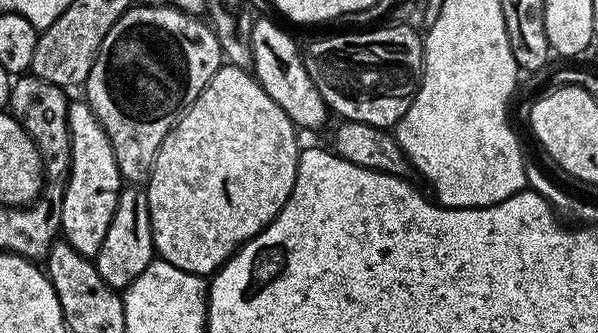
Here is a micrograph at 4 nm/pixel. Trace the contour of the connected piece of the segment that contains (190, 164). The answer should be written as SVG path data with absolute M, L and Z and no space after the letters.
M225 63L223 67L220 67L206 83L202 94L198 94L196 101L184 111L180 121L166 134L166 138L156 155L152 175L146 181L148 209L152 223L152 246L155 255L174 266L178 266L178 270L183 272L192 272L196 276L205 278L215 274L247 240L253 240L262 229L270 226L270 222L274 222L274 218L282 210L282 206L286 206L286 202L294 190L296 171L302 151L302 144L296 141L296 135L298 135L298 129L286 114L286 110L282 110L282 106L278 106L278 102L274 102L274 98L270 98L270 94L266 94L266 90L262 90L262 86L252 72L235 68L230 63Z

